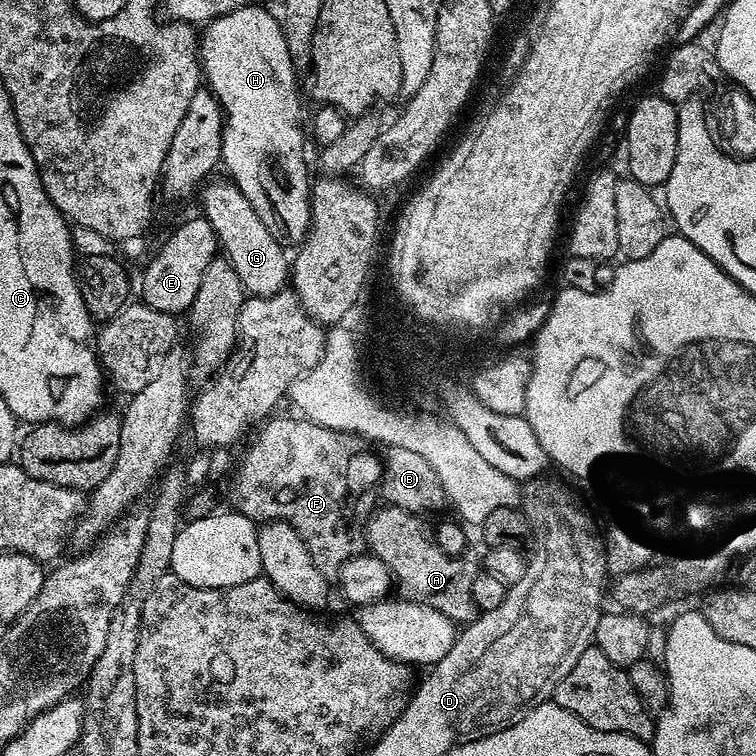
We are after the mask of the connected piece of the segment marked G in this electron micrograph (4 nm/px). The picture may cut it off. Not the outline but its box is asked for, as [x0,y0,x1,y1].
[200,179,290,296]

